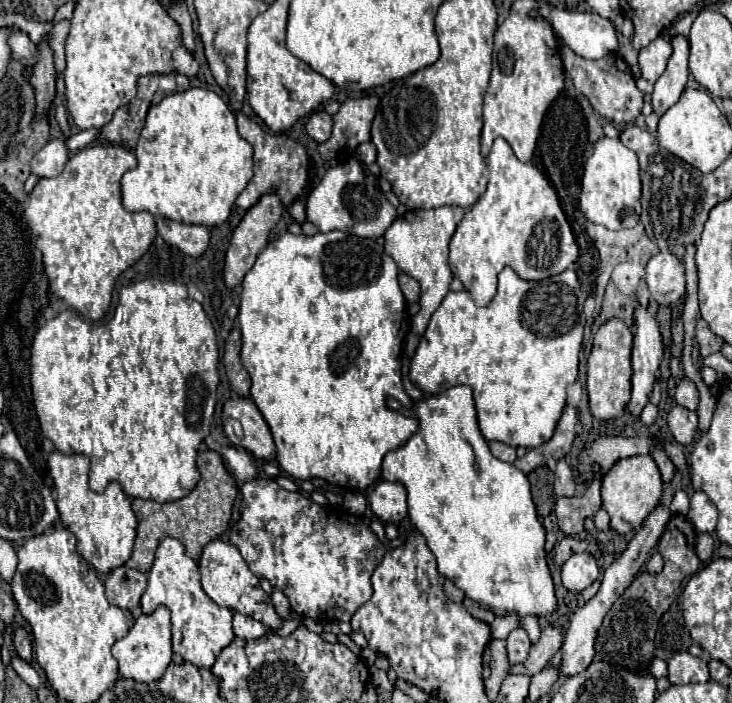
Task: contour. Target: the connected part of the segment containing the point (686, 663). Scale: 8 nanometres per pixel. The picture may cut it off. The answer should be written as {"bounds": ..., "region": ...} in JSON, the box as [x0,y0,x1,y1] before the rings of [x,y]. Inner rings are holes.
{"bounds":[669,652,709,684],"region":[[[677,652],[669,660],[669,682],[671,684],[691,684],[691,682],[707,682],[709,668],[705,658],[691,656],[689,652]]]}

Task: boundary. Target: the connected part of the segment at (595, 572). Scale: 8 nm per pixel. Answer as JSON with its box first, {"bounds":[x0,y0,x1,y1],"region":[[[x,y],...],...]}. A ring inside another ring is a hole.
{"bounds":[561,552,599,592],"region":[[[577,552],[561,566],[561,580],[567,590],[581,592],[591,582],[595,582],[597,576],[599,576],[599,568],[589,552]]]}

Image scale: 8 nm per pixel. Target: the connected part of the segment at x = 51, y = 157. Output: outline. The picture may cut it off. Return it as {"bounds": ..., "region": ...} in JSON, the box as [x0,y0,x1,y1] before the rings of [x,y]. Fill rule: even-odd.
{"bounds":[31,140,67,178],"region":[[[51,140],[47,142],[31,160],[33,174],[37,178],[55,178],[61,174],[67,162],[67,148],[63,140]]]}

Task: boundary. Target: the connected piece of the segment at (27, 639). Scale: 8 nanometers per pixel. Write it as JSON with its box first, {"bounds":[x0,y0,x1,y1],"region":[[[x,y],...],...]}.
{"bounds":[13,626,33,662],"region":[[[17,626],[17,628],[15,628],[15,634],[13,634],[13,644],[15,644],[15,650],[17,650],[17,654],[21,656],[21,660],[31,662],[33,638],[31,638],[31,634],[29,634],[23,626]]]}

